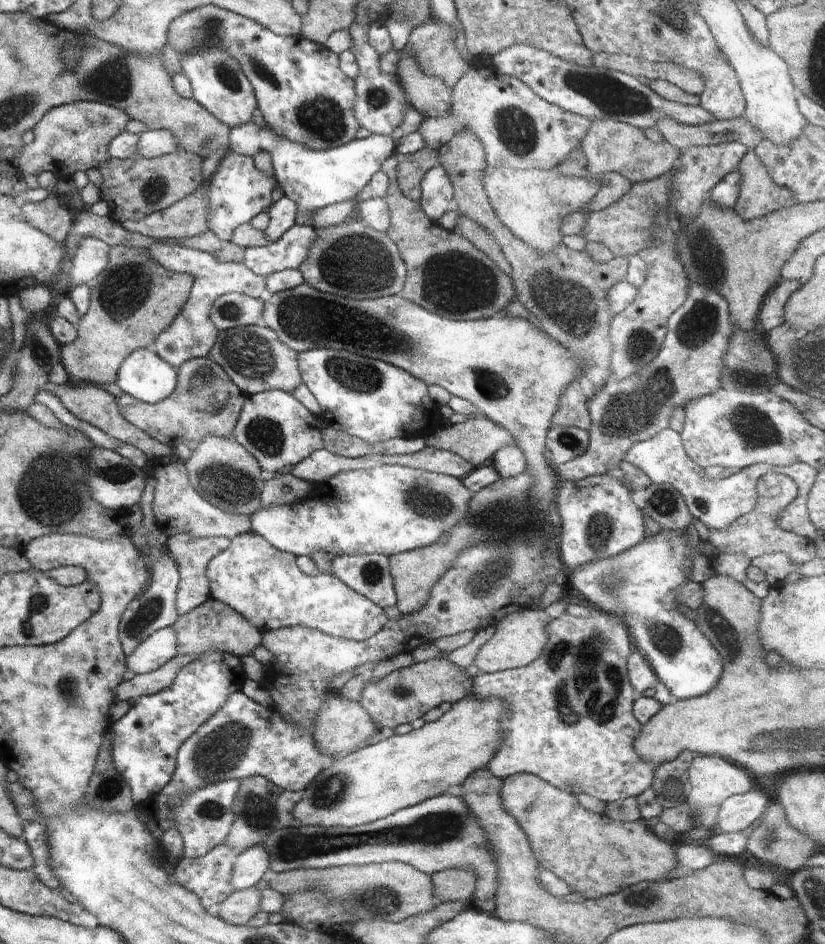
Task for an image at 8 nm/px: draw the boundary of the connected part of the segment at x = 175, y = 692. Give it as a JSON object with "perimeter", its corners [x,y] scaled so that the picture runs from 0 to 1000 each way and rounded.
{"perimeter":[[[265,690],[250,692],[218,708],[211,724],[205,729],[166,740],[155,755],[138,767],[137,807],[145,822],[156,829],[164,852],[179,849],[183,844],[192,842],[196,835],[205,832],[212,818],[215,798],[221,788],[229,784],[250,763],[259,758],[284,733],[295,731],[298,719],[291,696],[282,692]]]}

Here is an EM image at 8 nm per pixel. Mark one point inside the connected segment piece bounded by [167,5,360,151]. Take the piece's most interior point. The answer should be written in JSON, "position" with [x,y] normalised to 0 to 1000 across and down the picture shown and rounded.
{"position":[367,102]}

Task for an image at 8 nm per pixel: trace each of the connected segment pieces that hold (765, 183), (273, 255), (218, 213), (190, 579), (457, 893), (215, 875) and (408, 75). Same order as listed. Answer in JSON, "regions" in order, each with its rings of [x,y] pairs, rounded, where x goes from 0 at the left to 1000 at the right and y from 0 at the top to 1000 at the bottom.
{"regions":[[[[905,160],[893,177],[896,203],[888,222],[902,234],[912,234],[954,216],[960,216],[959,204],[936,194],[925,175],[912,160]]],[[[361,235],[327,260],[299,262],[293,279],[309,290],[322,294],[345,285],[361,285],[371,275],[382,253],[381,242]]],[[[279,160],[264,174],[259,185],[251,197],[248,208],[253,217],[252,238],[267,255],[281,255],[286,242],[327,220],[327,208],[336,193],[333,188],[325,188],[310,180],[305,165],[296,165]]],[[[224,565],[204,569],[201,585],[213,595],[217,607],[217,623],[212,639],[216,653],[235,647],[235,644],[257,633],[250,611],[250,602],[255,593],[268,587],[276,578],[278,572],[273,569],[233,569]]],[[[543,919],[522,929],[525,951],[530,958],[547,954],[572,956],[578,926],[573,921]]],[[[267,894],[241,909],[228,910],[222,907],[216,909],[212,914],[210,928],[222,941],[232,944],[242,953],[245,961],[252,967],[263,970],[265,959],[284,945],[279,934],[282,916],[286,914],[290,905],[291,903],[287,900],[278,898],[276,894]]],[[[493,56],[481,68],[481,83],[498,112],[514,124],[526,127],[541,125],[548,100],[538,89],[528,83],[513,78]]]]}

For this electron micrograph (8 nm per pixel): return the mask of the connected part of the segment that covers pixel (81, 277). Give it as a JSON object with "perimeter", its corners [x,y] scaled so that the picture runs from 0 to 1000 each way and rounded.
{"perimeter":[[[115,251],[102,252],[91,266],[86,284],[82,288],[82,305],[108,302],[130,282],[135,265],[124,254]]]}

